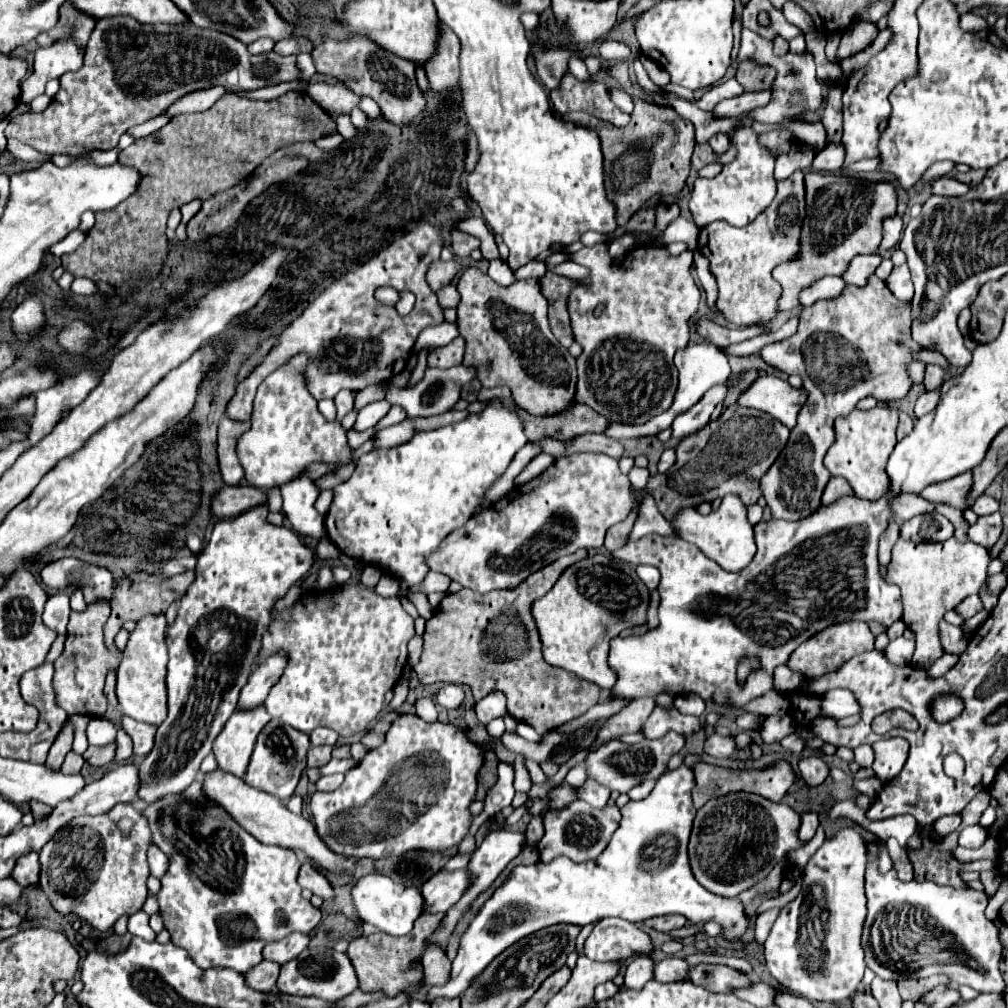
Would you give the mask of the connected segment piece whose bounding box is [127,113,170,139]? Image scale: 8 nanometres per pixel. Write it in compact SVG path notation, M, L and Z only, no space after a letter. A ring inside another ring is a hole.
M165 113L158 115L143 124L134 126L127 131L131 137L134 139L139 139L146 137L156 131L158 131L161 127L165 126L169 122L169 118Z

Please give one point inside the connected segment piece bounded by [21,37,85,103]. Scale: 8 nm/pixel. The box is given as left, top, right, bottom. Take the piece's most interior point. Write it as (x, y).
(64, 55)

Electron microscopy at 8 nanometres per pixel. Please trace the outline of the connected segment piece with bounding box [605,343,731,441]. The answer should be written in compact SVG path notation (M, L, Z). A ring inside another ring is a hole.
M703 343L703 345L689 345L681 351L675 353L675 365L679 369L679 387L677 387L677 393L675 393L675 399L673 399L673 405L663 411L661 415L657 417L651 417L647 423L643 425L621 425L621 423L611 423L609 429L607 429L607 437L613 437L613 439L637 439L637 437L643 437L643 435L657 435L659 431L663 429L669 429L671 427L671 421L679 415L679 413L685 413L687 409L691 409L711 387L715 385L725 385L727 377L731 375L731 367L727 363L727 357L711 343Z

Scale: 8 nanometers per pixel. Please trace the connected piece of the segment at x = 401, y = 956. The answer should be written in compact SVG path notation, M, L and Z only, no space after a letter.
M439 913L439 915L421 915L415 925L413 925L413 931L403 935L403 937L393 937L389 933L383 933L383 931L373 931L369 935L361 935L357 937L355 941L351 941L347 953L349 953L349 959L357 971L357 977L359 977L359 987L365 989L365 991L385 991L389 997L395 997L409 981L419 981L421 977L421 967L415 967L415 969L409 969L407 973L403 973L403 969L407 969L407 965L415 959L415 957L421 957L423 953L423 945L425 945L425 939L435 931L435 927L439 925L439 921L445 917L445 913Z

